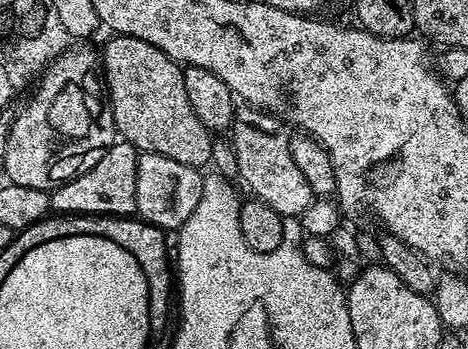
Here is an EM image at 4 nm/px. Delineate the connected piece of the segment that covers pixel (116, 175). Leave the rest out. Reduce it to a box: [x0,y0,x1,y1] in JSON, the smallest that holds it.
[50,140,139,215]

